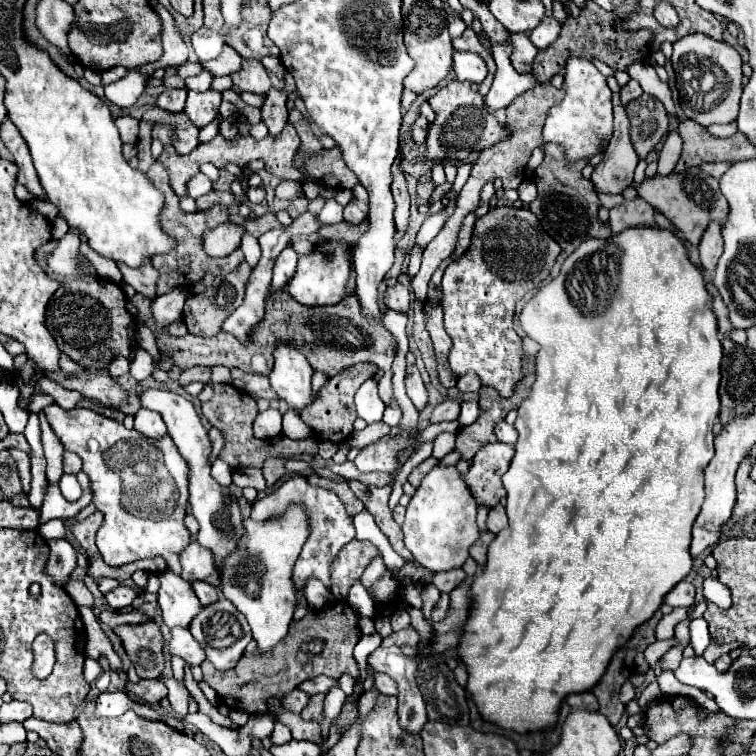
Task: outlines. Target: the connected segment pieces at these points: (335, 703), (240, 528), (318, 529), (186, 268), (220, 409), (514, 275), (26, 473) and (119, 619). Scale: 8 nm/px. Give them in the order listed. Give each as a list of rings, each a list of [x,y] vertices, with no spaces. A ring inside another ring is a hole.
[[[334,686],[334,688],[326,694],[326,700],[324,700],[324,720],[320,722],[320,728],[322,728],[322,738],[320,738],[320,742],[318,742],[320,746],[326,744],[328,728],[330,728],[330,724],[340,716],[344,702],[346,702],[346,694],[344,694],[338,686]]]
[[[148,388],[140,394],[142,406],[154,412],[160,412],[168,434],[172,436],[180,456],[188,462],[190,466],[190,478],[188,478],[188,488],[190,488],[190,506],[192,514],[198,520],[198,544],[208,548],[214,554],[214,572],[208,578],[208,584],[212,584],[218,590],[220,584],[220,566],[226,556],[230,556],[238,548],[238,540],[246,534],[244,530],[244,516],[240,512],[238,498],[232,494],[230,488],[222,488],[212,476],[210,476],[210,452],[212,452],[212,442],[208,438],[208,432],[204,430],[200,416],[190,400],[184,396],[170,392],[170,390],[158,390],[158,388]]]
[[[292,476],[278,490],[270,492],[266,498],[256,500],[252,504],[252,520],[256,520],[256,522],[272,520],[274,516],[282,516],[292,504],[300,504],[306,510],[308,524],[310,524],[308,540],[306,540],[306,544],[304,544],[304,548],[302,548],[302,552],[294,564],[294,574],[292,574],[294,586],[300,590],[306,584],[306,580],[316,578],[316,580],[322,580],[326,588],[330,590],[330,565],[338,556],[338,552],[342,550],[342,546],[354,538],[352,518],[346,514],[344,504],[338,500],[338,496],[334,492],[310,486],[304,476]]]
[[[154,164],[150,170],[148,170],[148,176],[154,180],[154,184],[158,184],[158,188],[164,192],[166,196],[166,206],[160,214],[160,224],[162,228],[176,236],[178,240],[178,246],[176,250],[172,250],[170,254],[164,254],[164,256],[154,256],[152,258],[152,264],[154,268],[160,272],[160,280],[158,280],[158,294],[162,292],[168,292],[172,286],[178,286],[180,280],[184,284],[194,284],[198,282],[206,272],[212,272],[216,276],[226,276],[228,272],[232,272],[242,260],[244,260],[244,254],[242,250],[234,250],[230,256],[224,256],[224,258],[212,258],[212,256],[206,256],[202,252],[202,232],[206,232],[206,228],[214,228],[216,224],[220,222],[226,222],[228,220],[228,208],[226,206],[214,206],[210,208],[208,212],[198,212],[198,214],[188,214],[184,210],[180,210],[180,198],[176,196],[176,192],[170,188],[170,176],[166,172],[166,168],[162,168],[162,164]]]
[[[214,384],[214,396],[212,400],[202,404],[202,414],[204,418],[220,428],[226,436],[224,450],[220,452],[222,458],[234,458],[226,460],[234,470],[240,468],[262,468],[262,464],[268,458],[294,458],[294,456],[316,456],[318,454],[318,440],[316,438],[306,438],[306,440],[290,440],[284,434],[278,434],[270,440],[258,440],[252,434],[252,422],[258,415],[257,403],[242,390],[230,386],[230,384]]]
[[[502,206],[492,208],[486,216],[478,218],[474,224],[472,244],[466,254],[444,270],[442,278],[442,308],[444,308],[444,328],[452,338],[452,350],[448,354],[450,370],[460,378],[474,372],[482,384],[494,386],[502,396],[510,396],[516,382],[522,378],[522,344],[520,336],[512,330],[512,316],[516,302],[530,290],[534,290],[542,280],[548,278],[550,268],[560,254],[560,246],[546,236],[538,218],[522,206]]]
[[[8,448],[8,452],[10,452],[10,456],[12,456],[14,462],[16,462],[16,468],[18,468],[22,486],[24,486],[24,492],[28,492],[28,490],[30,490],[30,458],[28,458],[26,452],[16,450],[16,448]]]
[[[102,610],[100,612],[100,622],[108,624],[110,628],[118,626],[118,624],[140,624],[140,622],[146,622],[148,618],[140,612],[114,612],[114,610]]]

